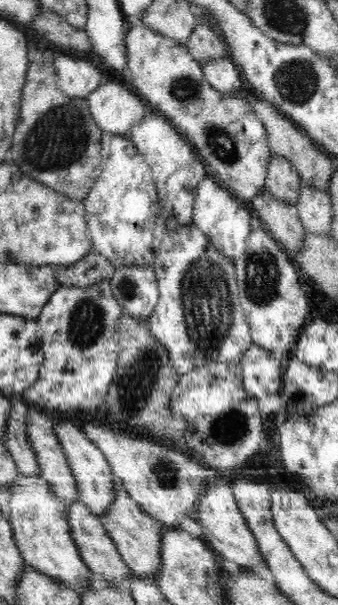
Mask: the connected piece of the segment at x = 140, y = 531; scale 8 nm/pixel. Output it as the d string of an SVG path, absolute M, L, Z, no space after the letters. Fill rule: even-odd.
M117 478L114 484L116 484L114 485L114 490L116 490L114 499L99 518L104 524L108 535L113 539L116 548L118 548L122 560L131 569L132 573L154 581L157 573L162 569L160 550L162 549L161 531L164 530L164 526L143 511Z

